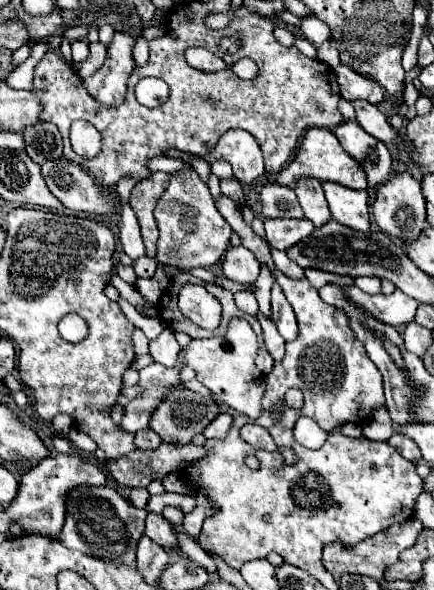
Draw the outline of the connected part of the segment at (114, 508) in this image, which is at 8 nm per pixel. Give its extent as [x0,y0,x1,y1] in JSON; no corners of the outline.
[57,485,145,567]

